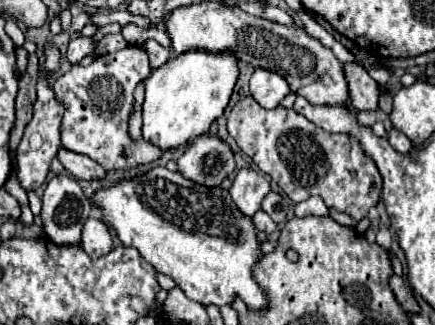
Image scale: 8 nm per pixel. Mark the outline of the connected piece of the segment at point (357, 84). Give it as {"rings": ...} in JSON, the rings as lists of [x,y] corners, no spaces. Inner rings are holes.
{"rings":[[[344,63],[344,75],[348,81],[348,95],[352,101],[352,107],[356,111],[366,111],[378,109],[378,83],[370,77],[370,73],[358,65],[358,63]]]}

